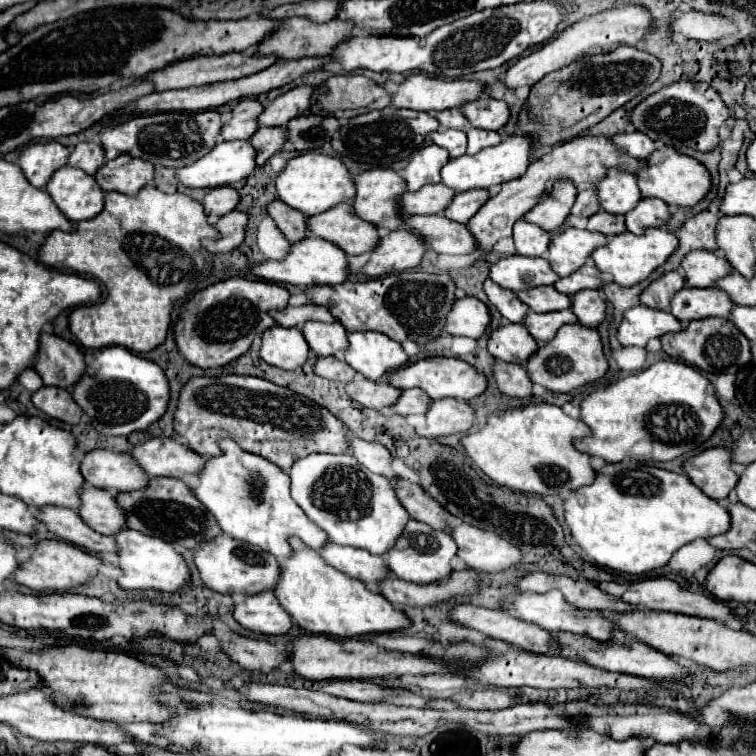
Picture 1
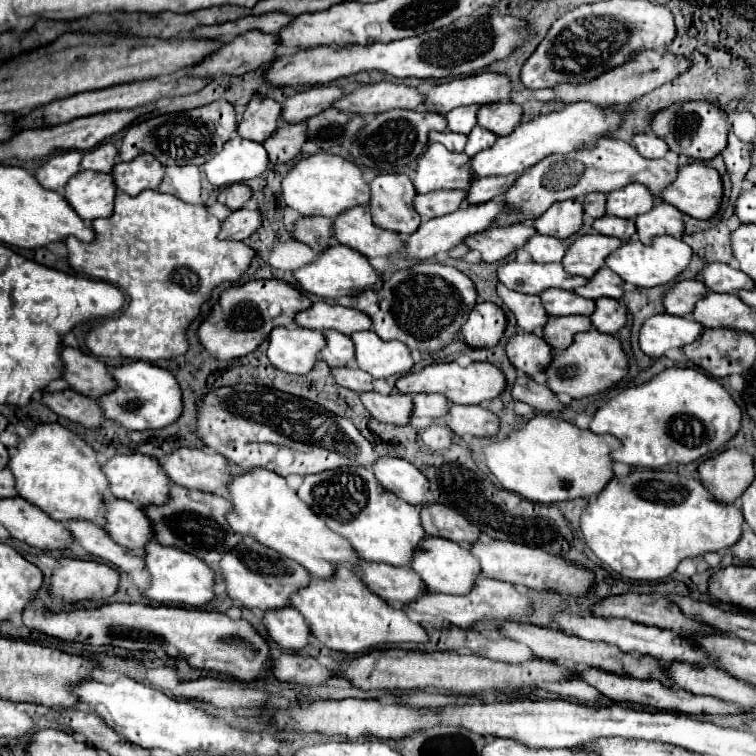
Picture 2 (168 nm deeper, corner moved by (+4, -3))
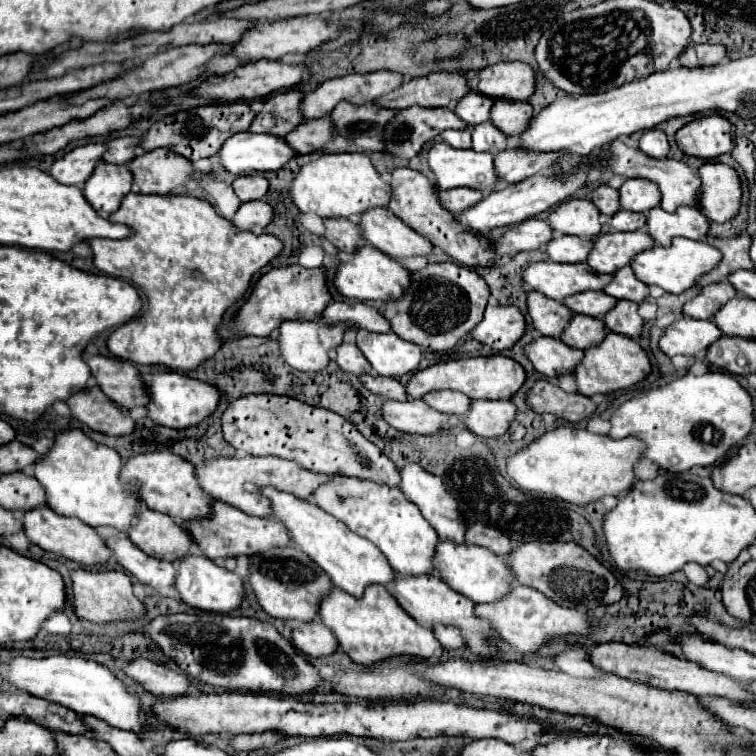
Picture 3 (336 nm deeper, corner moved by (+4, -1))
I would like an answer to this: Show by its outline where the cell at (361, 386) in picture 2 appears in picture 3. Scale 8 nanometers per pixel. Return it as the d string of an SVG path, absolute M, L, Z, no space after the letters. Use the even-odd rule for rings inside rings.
M361 375L359 381L375 395L383 395L387 399L397 399L397 401L405 401L407 393L405 387L393 379L393 377L381 377L381 375Z

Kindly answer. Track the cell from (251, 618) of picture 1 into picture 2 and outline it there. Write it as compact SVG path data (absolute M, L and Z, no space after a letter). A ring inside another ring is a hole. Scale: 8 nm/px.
M283 607L277 611L267 611L263 615L269 637L283 649L301 651L309 645L309 625L305 617L293 607Z

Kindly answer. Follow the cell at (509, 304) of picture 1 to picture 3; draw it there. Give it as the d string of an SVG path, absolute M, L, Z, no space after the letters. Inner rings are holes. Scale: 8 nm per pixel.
M527 291L527 309L533 327L549 337L561 335L561 327L565 327L573 315L561 301L553 301L537 291Z

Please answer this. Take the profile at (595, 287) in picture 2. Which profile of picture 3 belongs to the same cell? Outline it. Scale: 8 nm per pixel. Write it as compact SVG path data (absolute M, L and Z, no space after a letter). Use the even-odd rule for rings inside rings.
M621 267L617 273L613 273L611 283L603 289L603 293L615 297L615 299L629 299L635 303L641 303L647 297L645 283L637 281L631 267Z

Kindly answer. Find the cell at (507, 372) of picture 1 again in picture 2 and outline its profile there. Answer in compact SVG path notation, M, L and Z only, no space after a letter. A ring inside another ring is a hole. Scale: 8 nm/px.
M517 377L513 387L513 399L523 401L535 407L537 411L545 411L545 413L557 413L565 409L565 405L557 399L557 395L551 393L547 385L539 385L529 377Z

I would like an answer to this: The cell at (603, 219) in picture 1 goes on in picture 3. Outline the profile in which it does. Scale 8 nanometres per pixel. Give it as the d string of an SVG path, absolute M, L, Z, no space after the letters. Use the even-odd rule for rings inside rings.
M617 211L607 225L613 231L639 231L645 227L645 215L643 213L631 213L631 211Z

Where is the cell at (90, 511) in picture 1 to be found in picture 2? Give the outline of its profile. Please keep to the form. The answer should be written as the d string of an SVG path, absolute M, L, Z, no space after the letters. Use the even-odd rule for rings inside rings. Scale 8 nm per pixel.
M109 499L107 507L107 533L111 539L131 551L145 555L145 545L153 539L153 527L141 507L123 499Z

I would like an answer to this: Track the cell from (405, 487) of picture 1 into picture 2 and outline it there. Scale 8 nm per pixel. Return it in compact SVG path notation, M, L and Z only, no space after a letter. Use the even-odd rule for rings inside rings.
M439 503L423 507L421 521L423 521L425 533L433 537L445 537L455 543L469 543L469 545L481 539L481 531L475 525L471 525L457 511Z

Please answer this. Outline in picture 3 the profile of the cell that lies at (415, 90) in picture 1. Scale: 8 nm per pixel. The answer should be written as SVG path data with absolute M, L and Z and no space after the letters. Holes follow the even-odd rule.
M507 61L477 71L467 85L471 93L481 93L491 99L527 101L535 91L535 77L529 65L521 61Z

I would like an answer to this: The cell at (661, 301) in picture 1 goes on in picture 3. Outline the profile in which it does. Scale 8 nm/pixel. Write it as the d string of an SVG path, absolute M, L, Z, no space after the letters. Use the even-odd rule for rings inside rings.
M729 283L705 285L699 295L683 305L683 313L693 319L711 319L711 315L715 315L715 311L727 303L729 297L735 297L735 289Z

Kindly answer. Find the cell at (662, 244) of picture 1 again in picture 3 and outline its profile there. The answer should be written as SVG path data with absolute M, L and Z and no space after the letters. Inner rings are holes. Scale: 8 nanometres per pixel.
M675 237L669 247L655 245L651 249L637 253L631 259L631 269L633 269L635 277L639 281L643 281L645 285L659 285L661 289L665 289L669 293L683 293L685 289L695 285L697 277L701 277L703 273L713 269L719 261L721 261L721 253L715 247L711 247L709 243L693 241L693 239L685 239L685 237Z

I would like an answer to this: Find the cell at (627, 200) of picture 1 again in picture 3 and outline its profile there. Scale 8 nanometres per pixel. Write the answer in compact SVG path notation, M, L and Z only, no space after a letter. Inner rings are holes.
M627 179L619 189L619 205L621 209L645 213L653 207L657 207L661 201L661 193L657 191L657 185L653 185L647 179Z

